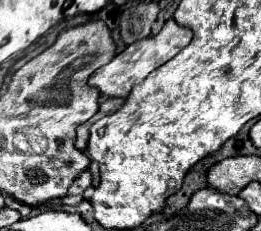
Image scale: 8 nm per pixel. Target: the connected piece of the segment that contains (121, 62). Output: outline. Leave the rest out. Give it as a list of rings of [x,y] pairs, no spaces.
[[[167,20],[165,26],[163,26],[163,30],[157,36],[149,36],[149,38],[141,40],[141,42],[133,42],[131,46],[127,46],[109,64],[105,64],[95,74],[91,74],[89,80],[87,80],[87,84],[93,86],[95,90],[99,90],[105,96],[125,98],[137,82],[141,82],[143,78],[147,78],[147,74],[151,74],[153,70],[157,70],[159,66],[163,66],[167,60],[171,60],[173,56],[177,56],[187,46],[187,42],[191,42],[191,38],[193,38],[191,30],[179,26],[175,20]]]

